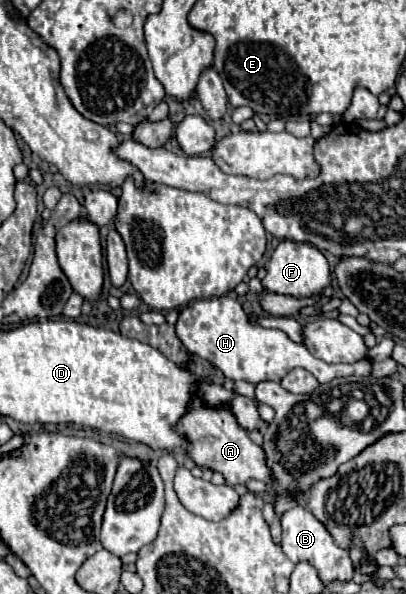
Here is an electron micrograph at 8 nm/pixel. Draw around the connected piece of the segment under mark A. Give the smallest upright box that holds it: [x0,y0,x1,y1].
[175,399,273,485]

